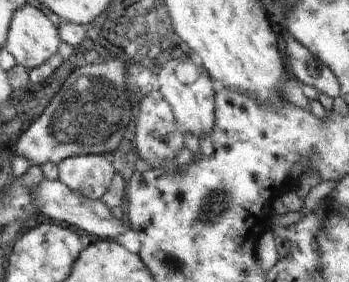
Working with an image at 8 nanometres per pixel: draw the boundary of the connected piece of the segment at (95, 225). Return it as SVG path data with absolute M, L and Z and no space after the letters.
M43 179L41 183L35 185L31 191L35 199L37 211L51 217L53 221L76 225L79 229L86 231L90 235L95 235L99 239L111 240L124 245L131 253L138 255L141 249L137 234L132 231L125 219L117 219L111 213L111 209L101 200L89 199L75 191L71 191L64 183L59 180Z

